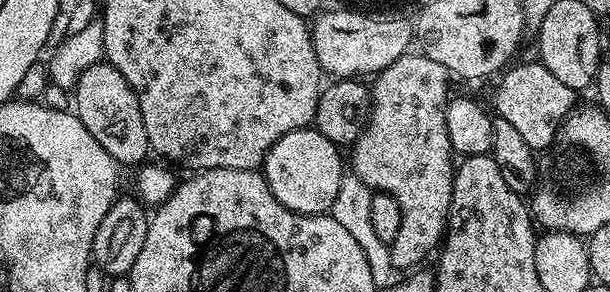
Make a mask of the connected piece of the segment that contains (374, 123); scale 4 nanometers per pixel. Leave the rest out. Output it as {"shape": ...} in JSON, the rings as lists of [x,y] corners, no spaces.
{"shape":[[[408,53],[393,61],[393,65],[380,71],[370,84],[371,118],[368,119],[362,135],[350,148],[349,167],[353,174],[361,177],[361,181],[365,181],[365,185],[371,188],[372,192],[389,193],[397,197],[397,205],[401,205],[401,229],[389,245],[391,265],[395,269],[418,268],[422,264],[419,262],[431,250],[434,252],[440,246],[447,229],[447,214],[451,208],[455,180],[449,129],[445,129],[445,113],[449,98],[447,79],[449,80],[449,73],[445,65],[437,65],[437,61],[433,61],[428,55]]]}

